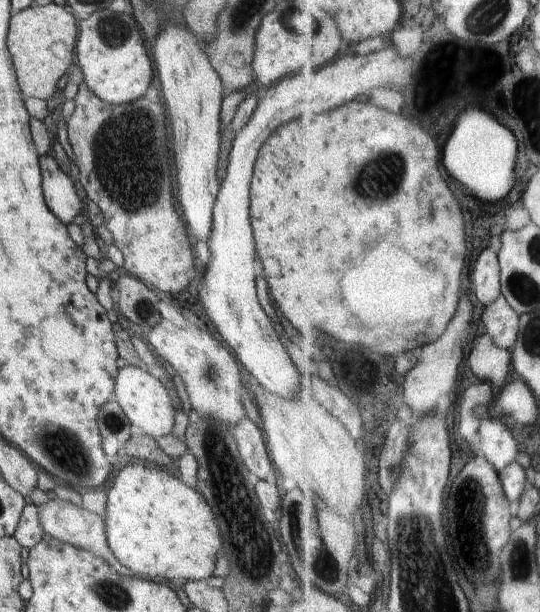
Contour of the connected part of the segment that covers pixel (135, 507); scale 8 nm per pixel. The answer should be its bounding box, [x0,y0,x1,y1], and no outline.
[105,463,223,582]

